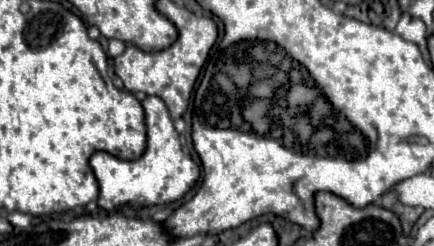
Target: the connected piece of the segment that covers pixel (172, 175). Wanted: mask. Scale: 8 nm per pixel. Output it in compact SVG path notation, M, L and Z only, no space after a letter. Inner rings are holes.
M148 96L142 102L146 110L146 126L148 126L148 144L144 154L138 160L120 160L108 152L94 152L90 158L90 166L100 184L98 206L104 210L114 210L122 204L168 204L180 200L198 180L200 168L198 164L182 152L178 132L174 130L172 118L168 114L166 104L158 96Z

